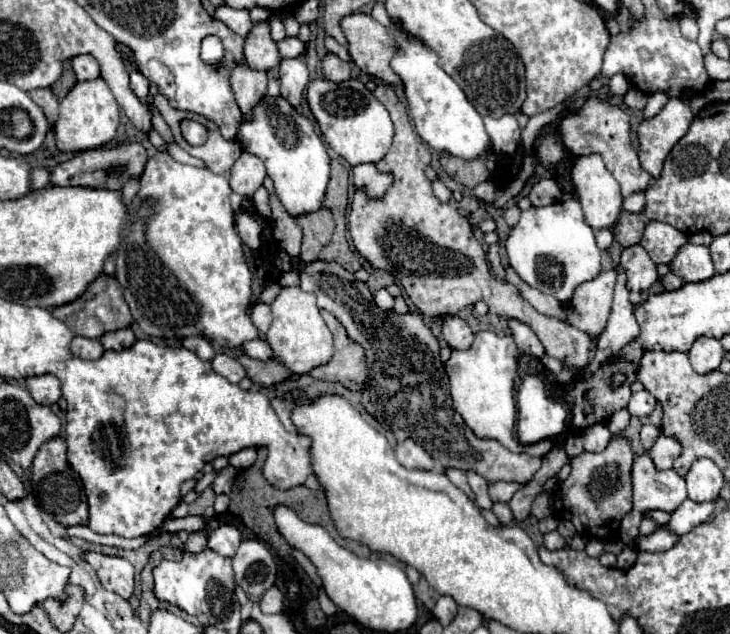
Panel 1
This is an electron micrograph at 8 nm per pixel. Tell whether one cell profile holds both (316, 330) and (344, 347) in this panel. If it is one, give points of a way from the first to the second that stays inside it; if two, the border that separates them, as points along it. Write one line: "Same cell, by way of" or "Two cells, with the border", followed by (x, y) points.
Two cells, with the border (309, 374), (314, 368), (328, 363), (334, 355), (334, 337), (329, 327), (327, 327), (320, 310)

